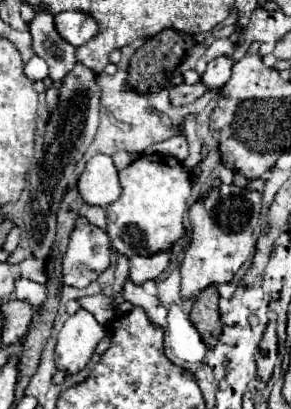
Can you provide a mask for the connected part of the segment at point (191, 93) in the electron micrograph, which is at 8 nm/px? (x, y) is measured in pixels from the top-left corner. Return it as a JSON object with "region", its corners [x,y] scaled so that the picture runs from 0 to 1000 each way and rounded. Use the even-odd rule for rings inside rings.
{"region":[[[680,200],[667,210],[646,210],[646,205],[612,205],[612,210],[591,210],[584,215],[584,254],[591,259],[639,259],[653,249],[667,249],[674,240],[687,240],[701,230],[701,205]]]}

